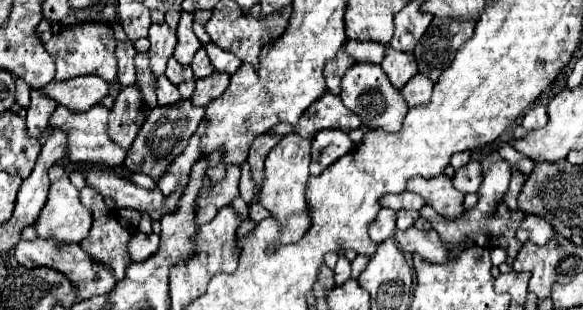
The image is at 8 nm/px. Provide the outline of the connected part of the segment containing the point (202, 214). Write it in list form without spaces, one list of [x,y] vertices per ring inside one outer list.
[[[229,165],[227,175],[215,187],[209,185],[207,176],[203,179],[201,195],[195,201],[195,225],[203,225],[212,221],[221,207],[229,205],[239,195],[241,167]]]

